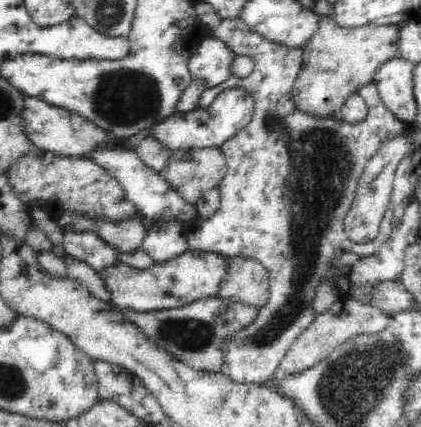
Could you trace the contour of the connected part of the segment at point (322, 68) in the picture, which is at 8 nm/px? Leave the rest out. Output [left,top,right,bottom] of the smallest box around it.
[293,16,399,117]

